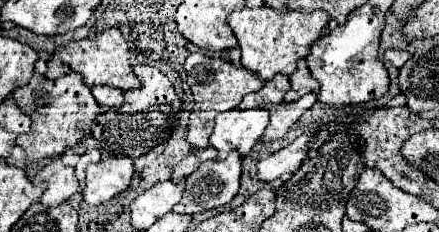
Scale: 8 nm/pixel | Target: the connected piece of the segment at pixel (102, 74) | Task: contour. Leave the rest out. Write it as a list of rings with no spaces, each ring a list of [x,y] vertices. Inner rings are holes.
[[[113,27],[113,29],[103,31],[103,33],[97,33],[93,39],[71,41],[69,45],[59,47],[47,63],[45,77],[47,79],[59,79],[61,75],[75,71],[75,73],[83,75],[83,79],[89,87],[93,87],[93,85],[113,85],[113,87],[119,87],[123,91],[137,89],[137,87],[141,87],[141,81],[133,73],[129,59],[131,59],[131,49],[125,43],[121,31]]]

